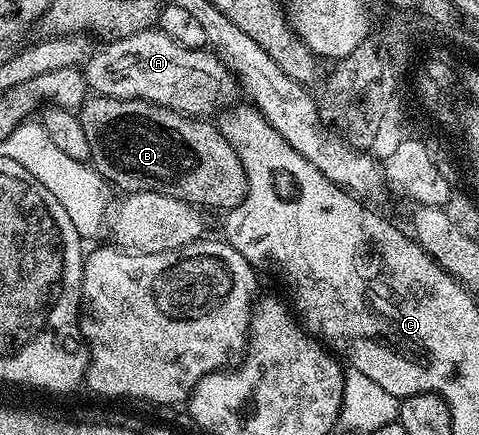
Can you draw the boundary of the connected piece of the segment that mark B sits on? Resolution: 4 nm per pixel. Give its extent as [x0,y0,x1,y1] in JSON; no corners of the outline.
[78,95,247,210]

